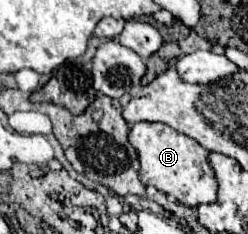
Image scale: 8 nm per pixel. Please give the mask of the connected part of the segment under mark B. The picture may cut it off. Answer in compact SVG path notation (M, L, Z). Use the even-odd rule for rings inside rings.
M140 122L130 128L130 144L138 150L140 180L146 186L156 186L160 192L174 196L178 202L196 208L198 204L214 204L218 196L218 180L208 162L210 150L194 138L176 132L166 124Z

